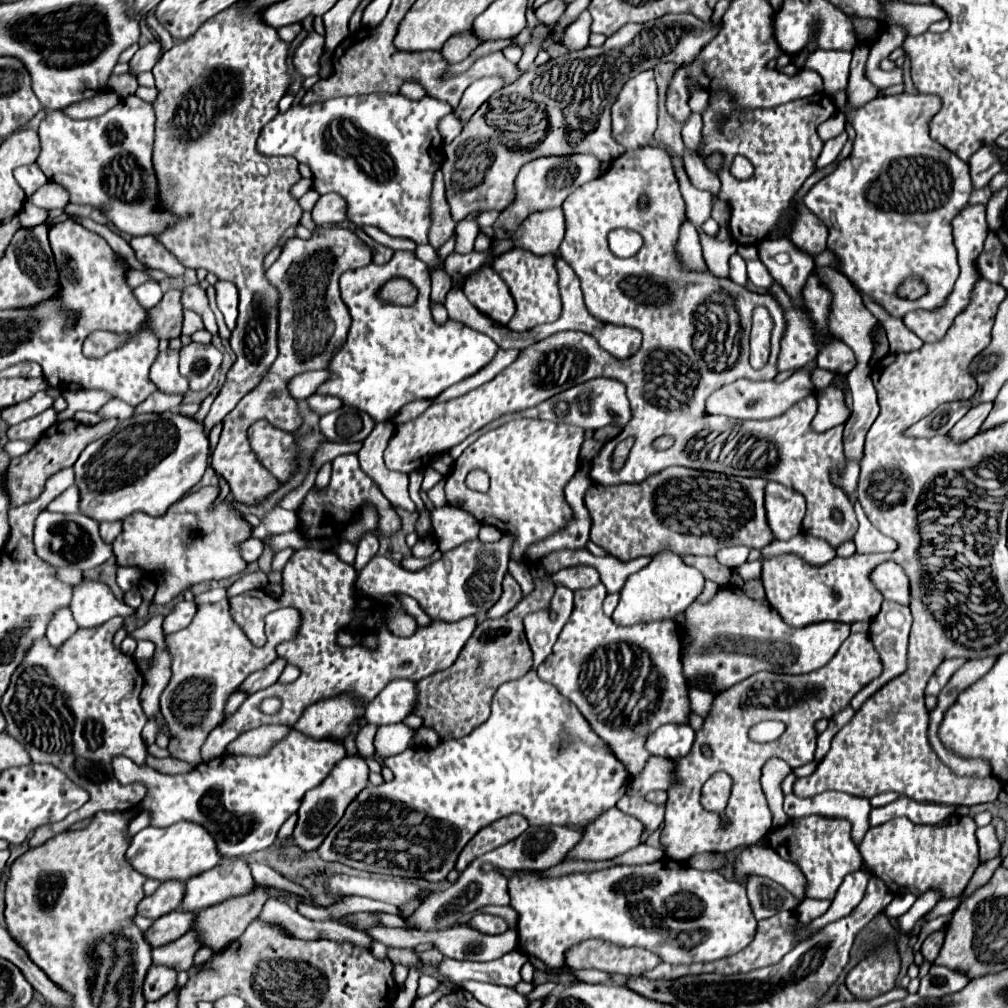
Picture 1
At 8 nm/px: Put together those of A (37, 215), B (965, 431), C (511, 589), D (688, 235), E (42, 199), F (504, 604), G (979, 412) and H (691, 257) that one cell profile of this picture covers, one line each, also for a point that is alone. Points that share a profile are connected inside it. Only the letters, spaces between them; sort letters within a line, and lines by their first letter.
A
B G
C F
D H
E

